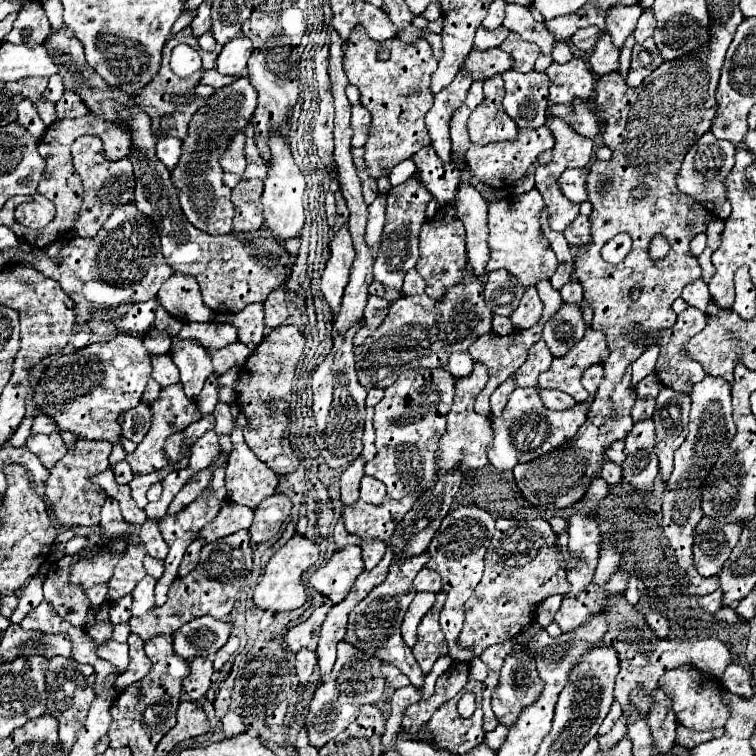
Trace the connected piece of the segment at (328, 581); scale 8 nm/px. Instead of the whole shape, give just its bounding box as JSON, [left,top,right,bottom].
[310,546,364,604]

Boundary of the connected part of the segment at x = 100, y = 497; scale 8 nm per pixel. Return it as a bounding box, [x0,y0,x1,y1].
[46,436,112,528]

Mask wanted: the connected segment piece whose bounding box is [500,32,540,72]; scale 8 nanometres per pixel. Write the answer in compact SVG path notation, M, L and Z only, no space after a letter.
M510 32L510 36L502 42L500 48L514 58L514 70L518 70L518 72L534 70L534 62L540 54L540 48L536 48L536 44L524 42L518 34Z

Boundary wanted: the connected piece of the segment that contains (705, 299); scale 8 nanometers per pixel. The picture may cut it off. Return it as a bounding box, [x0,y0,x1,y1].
[682,280,710,312]

